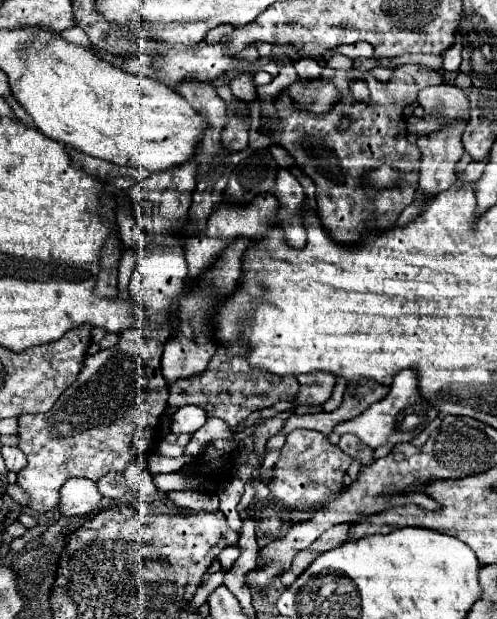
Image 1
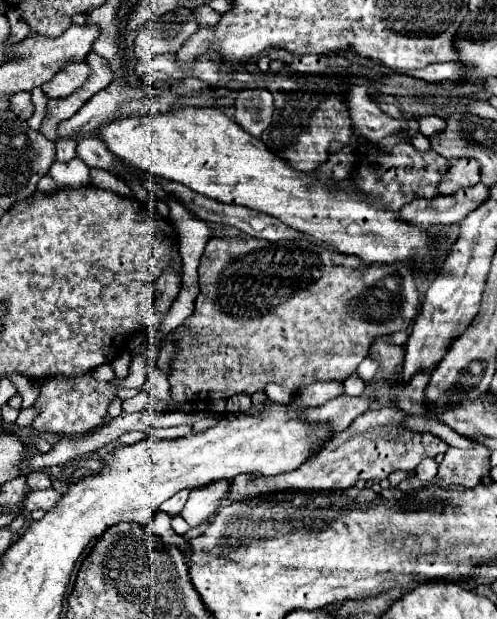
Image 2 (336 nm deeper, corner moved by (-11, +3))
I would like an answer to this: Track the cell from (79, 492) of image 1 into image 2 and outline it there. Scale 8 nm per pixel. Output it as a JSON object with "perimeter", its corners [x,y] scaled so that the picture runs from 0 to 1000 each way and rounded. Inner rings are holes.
{"perimeter":[[[89,790],[89,793],[56,793],[48,803],[48,822],[52,826],[68,826],[68,822],[89,822],[101,826],[117,809],[121,809],[125,796],[117,796],[113,790]]]}

